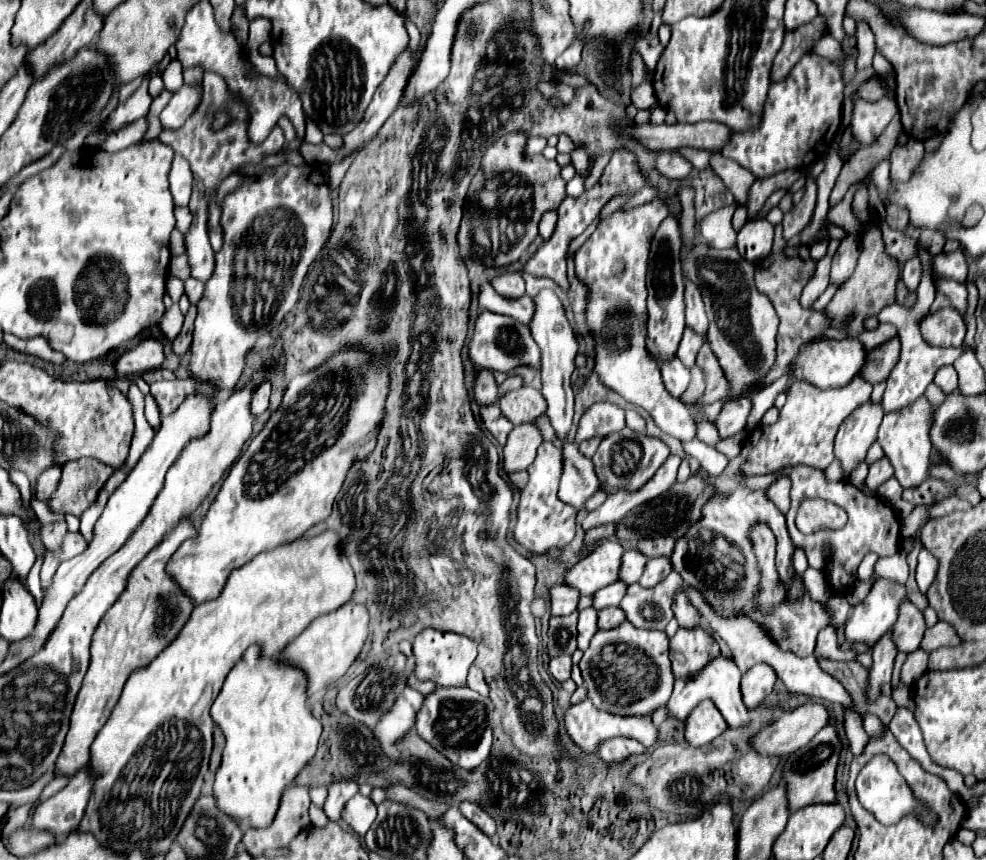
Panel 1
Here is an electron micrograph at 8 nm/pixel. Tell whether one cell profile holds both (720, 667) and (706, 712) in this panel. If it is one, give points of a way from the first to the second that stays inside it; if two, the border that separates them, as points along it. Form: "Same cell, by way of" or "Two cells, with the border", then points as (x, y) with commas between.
Two cells, with the border (687, 716), (703, 700), (711, 699), (712, 703), (715, 703), (715, 706), (719, 709), (719, 712), (723, 714), (725, 720)

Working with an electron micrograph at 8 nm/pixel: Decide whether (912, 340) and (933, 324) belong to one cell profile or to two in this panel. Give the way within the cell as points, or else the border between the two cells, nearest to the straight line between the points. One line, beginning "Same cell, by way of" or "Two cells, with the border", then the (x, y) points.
Two cells, with the border (930, 313), (928, 313), (922, 321), (920, 321), (920, 331), (923, 335), (923, 338), (931, 346), (934, 347), (941, 347), (946, 349), (962, 347)

